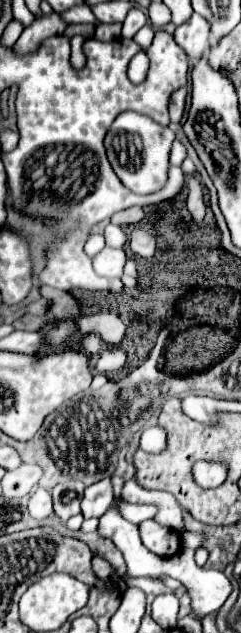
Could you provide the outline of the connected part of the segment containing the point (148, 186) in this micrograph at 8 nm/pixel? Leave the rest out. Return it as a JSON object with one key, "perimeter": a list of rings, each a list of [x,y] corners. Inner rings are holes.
{"perimeter":[[[123,112],[107,132],[105,148],[107,148],[107,158],[125,188],[129,188],[135,194],[153,194],[167,184],[169,150],[173,140],[175,134],[169,128],[151,120],[149,116],[137,112]],[[139,136],[141,136],[141,146],[139,146]]]}

